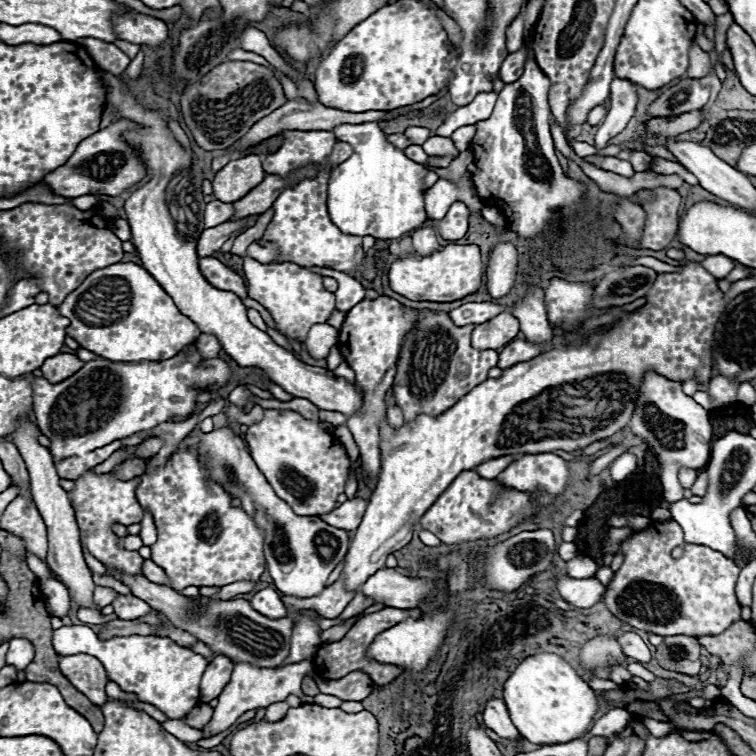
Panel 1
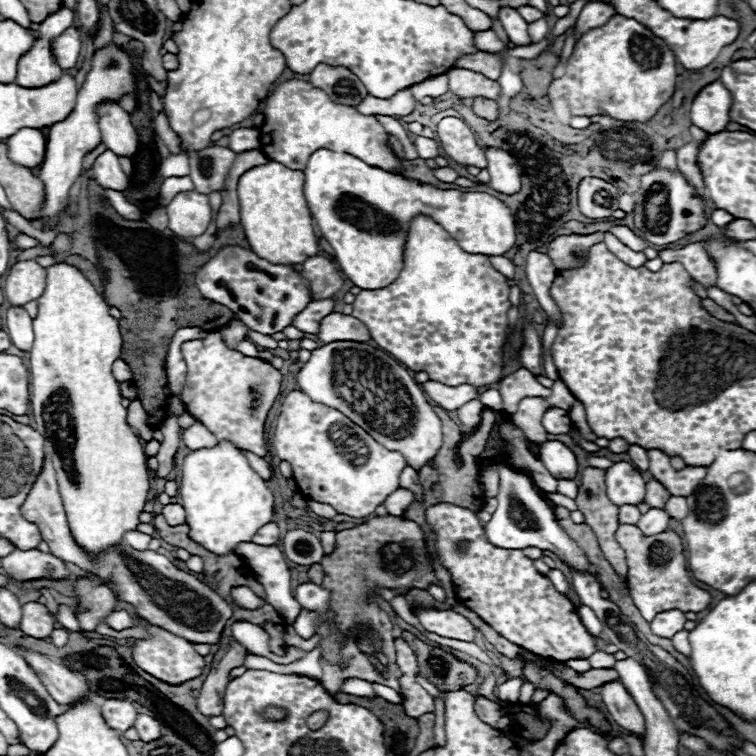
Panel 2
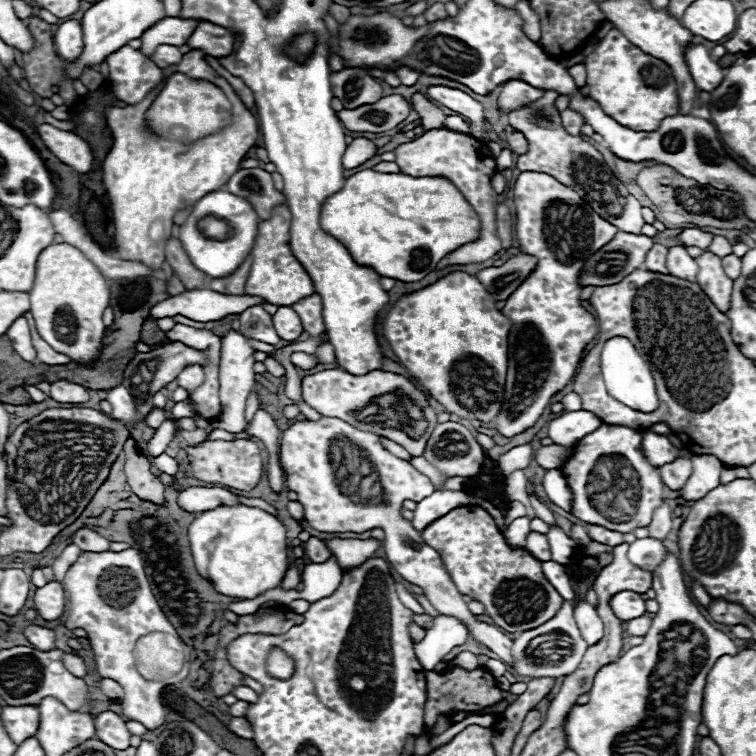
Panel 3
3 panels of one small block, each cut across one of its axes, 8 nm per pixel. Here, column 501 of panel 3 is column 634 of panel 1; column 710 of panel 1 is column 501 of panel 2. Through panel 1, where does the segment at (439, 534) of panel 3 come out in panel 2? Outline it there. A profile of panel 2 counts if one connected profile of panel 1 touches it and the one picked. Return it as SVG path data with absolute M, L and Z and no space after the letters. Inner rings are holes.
M436 504L426 510L426 518L436 532L438 558L452 574L458 600L474 610L500 636L524 650L558 662L590 658L596 652L594 640L582 626L572 602L534 568L532 560L524 558L522 550L502 550L492 546L486 540L480 520L466 508ZM460 542L468 544L464 554L458 550Z

